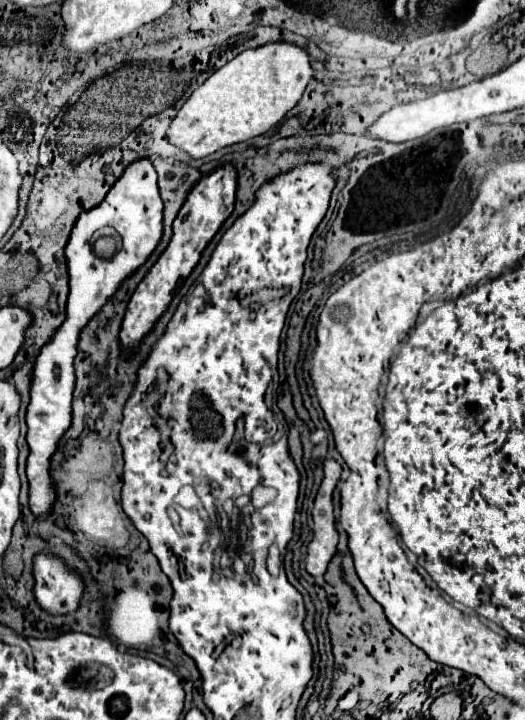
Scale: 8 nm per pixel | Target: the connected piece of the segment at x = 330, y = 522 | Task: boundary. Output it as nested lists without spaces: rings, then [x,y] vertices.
[[[335,461],[323,463],[323,481],[315,495],[313,505],[313,537],[309,541],[309,553],[305,569],[315,579],[321,579],[327,571],[331,557],[337,547],[337,529],[333,517],[333,489],[341,477],[341,467]]]

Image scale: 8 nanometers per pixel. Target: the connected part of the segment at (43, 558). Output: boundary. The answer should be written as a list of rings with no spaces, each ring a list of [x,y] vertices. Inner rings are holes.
[[[39,553],[33,565],[35,597],[41,609],[53,615],[65,615],[79,607],[83,595],[81,579],[67,571],[63,559]]]

